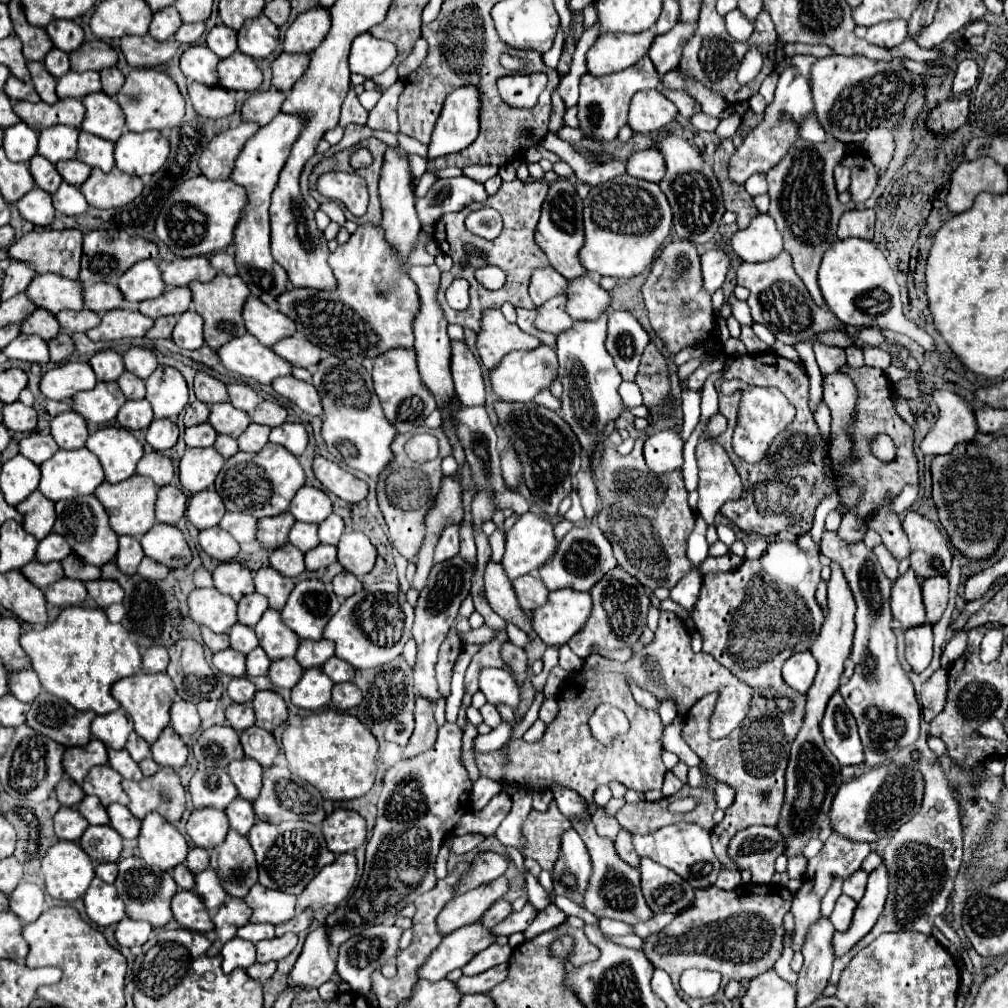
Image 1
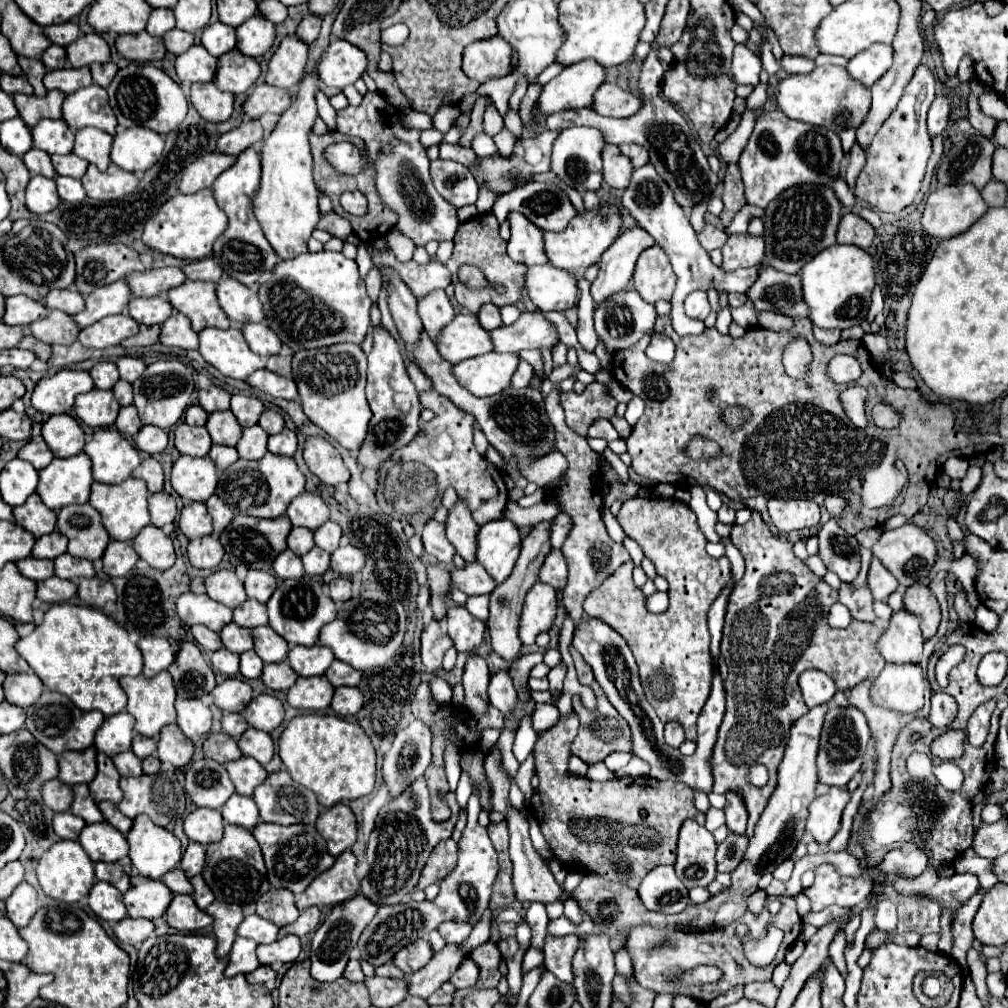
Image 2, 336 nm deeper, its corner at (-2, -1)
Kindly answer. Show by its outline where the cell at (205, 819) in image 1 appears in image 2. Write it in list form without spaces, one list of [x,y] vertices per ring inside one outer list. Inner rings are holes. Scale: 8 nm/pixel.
[[[197,808],[185,818],[183,828],[189,840],[207,846],[223,838],[223,816],[219,810]]]

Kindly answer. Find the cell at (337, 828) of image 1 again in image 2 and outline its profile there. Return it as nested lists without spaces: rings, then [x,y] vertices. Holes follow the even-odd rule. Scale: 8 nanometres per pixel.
[[[343,802],[319,814],[315,822],[317,832],[325,838],[327,850],[333,856],[339,856],[357,840],[357,820],[351,808]]]

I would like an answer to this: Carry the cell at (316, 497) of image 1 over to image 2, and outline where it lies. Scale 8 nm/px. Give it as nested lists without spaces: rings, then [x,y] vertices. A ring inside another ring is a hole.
[[[303,492],[289,504],[287,516],[293,526],[317,530],[325,520],[329,520],[329,508],[321,496]]]

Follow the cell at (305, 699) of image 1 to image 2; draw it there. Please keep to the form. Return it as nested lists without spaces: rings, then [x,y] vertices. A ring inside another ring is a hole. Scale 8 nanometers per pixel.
[[[311,676],[311,678],[297,678],[297,682],[287,692],[287,702],[293,708],[301,710],[325,710],[331,704],[335,688],[325,676]]]

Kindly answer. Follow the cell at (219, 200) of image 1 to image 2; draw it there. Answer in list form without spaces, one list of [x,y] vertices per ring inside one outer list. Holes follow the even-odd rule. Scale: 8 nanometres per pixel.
[[[201,190],[197,194],[187,194],[187,196],[177,194],[169,202],[165,202],[145,224],[141,240],[149,248],[155,248],[163,254],[171,254],[183,260],[201,260],[211,254],[213,242],[225,228],[227,228],[227,218],[225,212],[217,206],[213,192]]]

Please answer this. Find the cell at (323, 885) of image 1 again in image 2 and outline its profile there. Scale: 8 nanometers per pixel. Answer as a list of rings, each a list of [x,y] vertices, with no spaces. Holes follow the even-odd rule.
[[[351,850],[337,856],[335,864],[319,874],[303,894],[295,896],[297,908],[305,910],[309,906],[335,906],[353,898],[359,890],[359,878],[355,874],[355,862]]]

